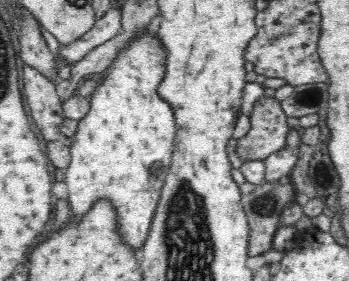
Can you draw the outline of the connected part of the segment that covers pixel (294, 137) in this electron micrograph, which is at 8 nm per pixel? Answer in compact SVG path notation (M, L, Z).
M289 130L286 148L282 148L280 152L274 152L263 161L265 163L264 182L280 182L290 176L299 158L299 144L301 144L301 136L297 130Z

